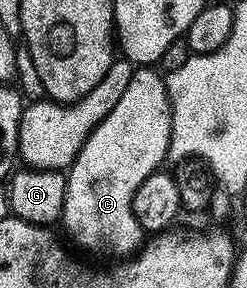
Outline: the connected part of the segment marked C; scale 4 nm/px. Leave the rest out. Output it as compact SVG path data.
M153 68L134 69L127 88L123 88L123 96L119 96L119 104L115 104L115 108L111 108L111 112L107 112L107 116L99 125L92 127L92 129L88 131L89 139L83 144L80 143L77 158L74 159L72 165L69 166L67 170L67 196L65 197L63 212L61 213L59 222L60 225L65 225L66 232L85 250L98 250L101 254L121 254L117 256L129 256L142 245L143 231L139 220L135 220L135 212L133 211L135 192L139 188L139 184L143 184L143 180L147 180L147 176L158 173L160 166L157 165L163 160L166 161L169 153L169 141L171 140L171 104L169 103L169 93L165 87L164 77L162 77L160 73L157 75L155 71L156 69Z

